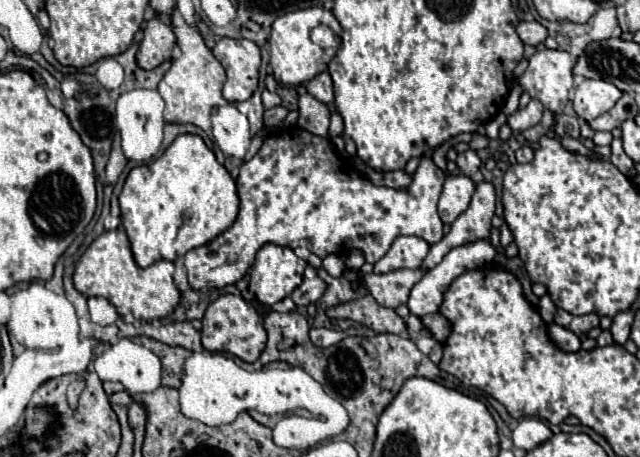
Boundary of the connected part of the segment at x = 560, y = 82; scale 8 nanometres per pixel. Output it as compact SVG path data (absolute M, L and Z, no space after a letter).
M540 50L530 58L528 70L518 78L518 84L532 98L538 98L546 110L558 118L568 102L568 92L574 84L574 54L562 50Z

